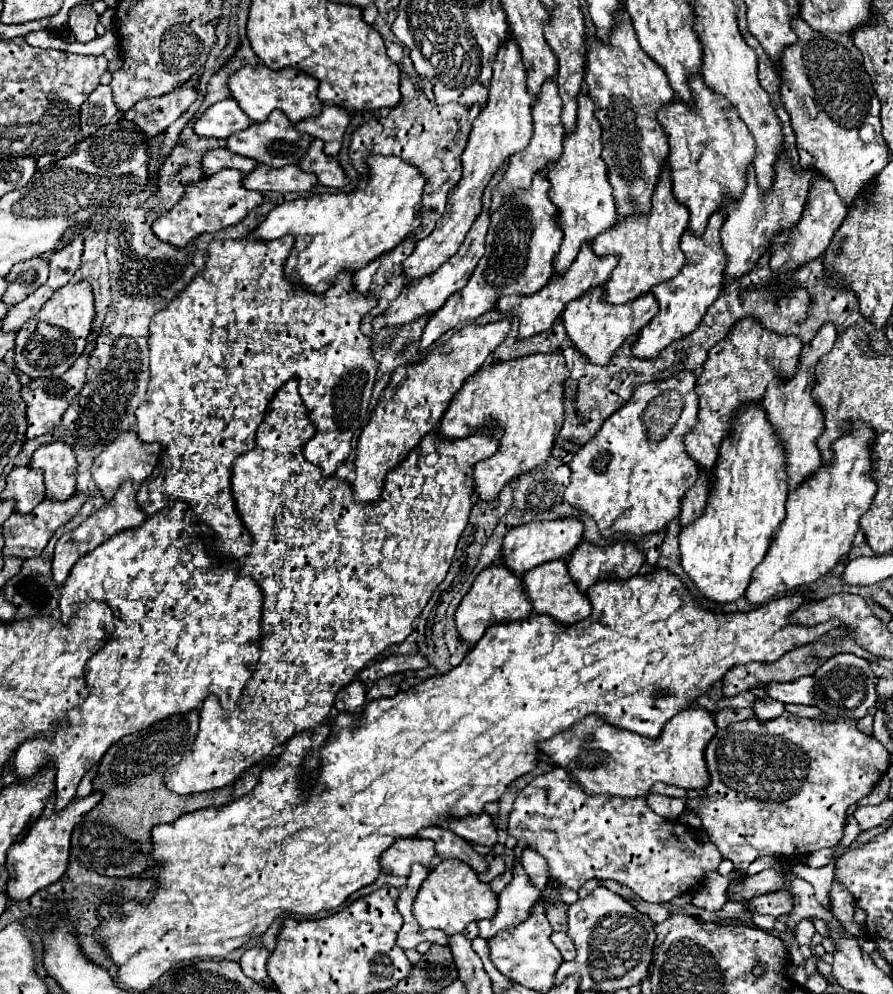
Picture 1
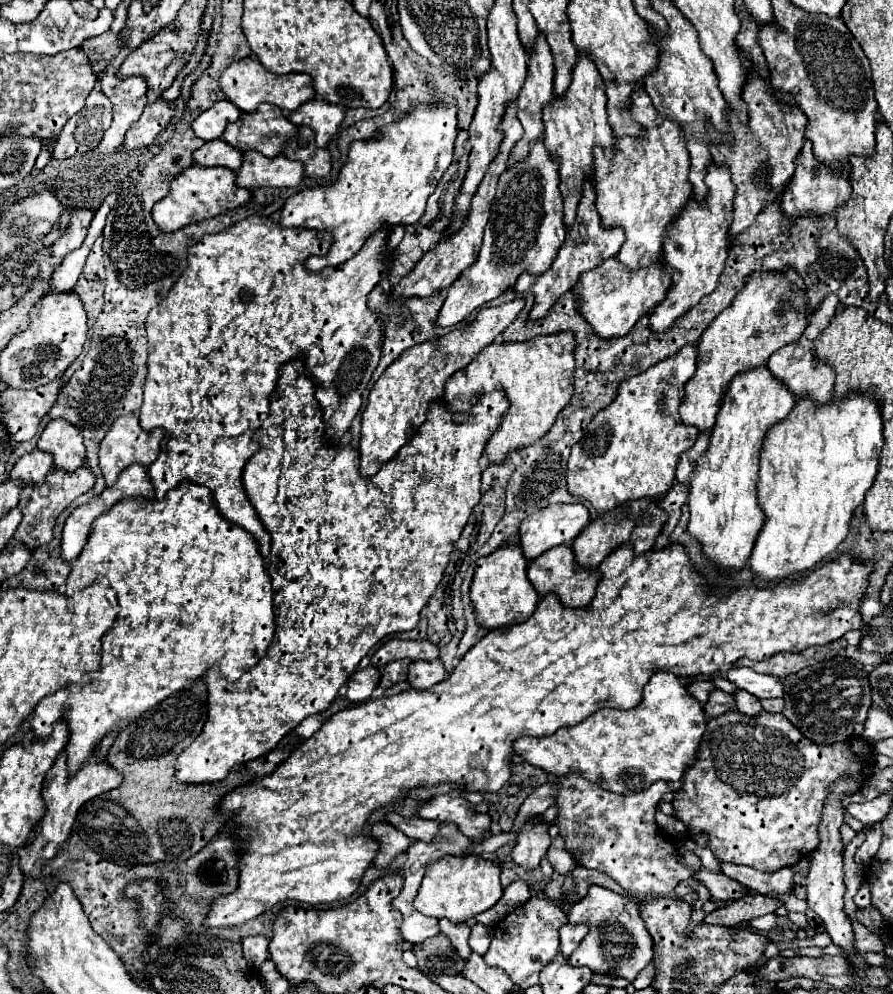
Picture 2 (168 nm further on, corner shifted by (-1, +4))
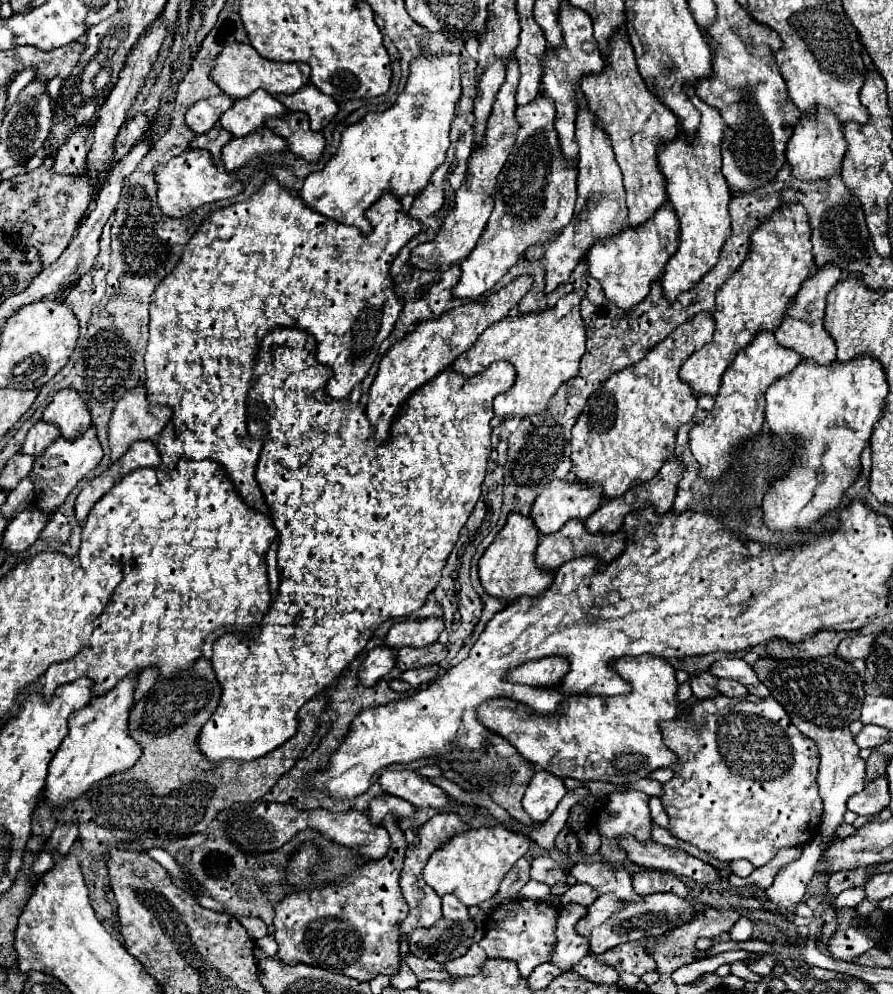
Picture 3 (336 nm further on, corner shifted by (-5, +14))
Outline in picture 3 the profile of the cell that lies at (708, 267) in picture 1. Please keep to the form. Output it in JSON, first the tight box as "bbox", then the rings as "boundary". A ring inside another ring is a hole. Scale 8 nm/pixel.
{"bbox":[658,85,732,301],"boundary":[[[684,85],[684,93],[702,115],[698,133],[694,141],[678,133],[674,141],[668,141],[666,145],[658,147],[658,169],[666,177],[666,193],[680,219],[678,249],[674,257],[670,257],[670,261],[666,263],[664,275],[662,275],[662,289],[668,301],[674,301],[686,289],[692,289],[692,285],[700,281],[702,275],[706,275],[718,263],[718,253],[724,241],[730,237],[728,203],[732,195],[720,171],[720,161],[722,161],[720,141],[722,141],[724,121],[718,109],[706,105],[694,93],[694,87]]]}

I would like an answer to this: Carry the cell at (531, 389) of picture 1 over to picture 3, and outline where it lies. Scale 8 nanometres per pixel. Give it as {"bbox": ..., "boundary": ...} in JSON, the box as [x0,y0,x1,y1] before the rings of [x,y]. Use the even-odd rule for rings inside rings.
{"bbox":[452,291,586,419],"boundary":[[[572,291],[558,299],[558,303],[542,313],[524,313],[516,317],[504,317],[502,321],[490,325],[472,349],[464,351],[452,365],[454,371],[462,375],[478,375],[494,361],[510,361],[516,371],[516,383],[496,397],[494,413],[500,419],[506,417],[528,417],[530,413],[542,413],[550,397],[556,393],[558,385],[572,379],[578,373],[580,359],[584,355],[586,333],[584,321],[580,317],[580,301],[584,291]]]}

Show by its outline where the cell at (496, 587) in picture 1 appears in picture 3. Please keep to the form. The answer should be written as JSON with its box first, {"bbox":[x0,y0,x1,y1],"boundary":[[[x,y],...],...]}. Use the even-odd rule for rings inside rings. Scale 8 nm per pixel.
{"bbox":[478,513,554,603],"boundary":[[[520,513],[508,515],[506,525],[500,529],[500,533],[492,541],[492,545],[484,551],[484,555],[478,563],[482,587],[492,597],[498,597],[506,603],[512,603],[520,595],[538,597],[548,589],[548,585],[552,583],[554,571],[540,569],[534,563],[534,551],[536,551],[536,545],[538,545],[538,537],[540,537],[540,533],[536,529],[532,517],[526,517],[526,515],[520,515]]]}

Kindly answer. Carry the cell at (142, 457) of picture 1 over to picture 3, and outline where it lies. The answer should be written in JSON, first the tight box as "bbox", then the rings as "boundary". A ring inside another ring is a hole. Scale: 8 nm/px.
{"bbox":[108,387,172,461],"boundary":[[[136,387],[136,389],[126,391],[122,395],[122,399],[116,403],[112,419],[110,419],[110,425],[108,425],[108,439],[110,439],[110,449],[112,449],[112,461],[118,461],[128,451],[128,447],[134,441],[140,441],[140,439],[154,441],[154,439],[158,439],[160,431],[166,427],[170,417],[172,417],[172,409],[166,407],[166,405],[156,405],[156,407],[150,409],[150,403],[146,399],[146,389],[144,387]]]}

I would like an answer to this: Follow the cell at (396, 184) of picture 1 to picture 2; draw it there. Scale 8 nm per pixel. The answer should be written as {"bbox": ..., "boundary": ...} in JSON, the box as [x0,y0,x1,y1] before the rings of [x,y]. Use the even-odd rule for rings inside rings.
{"bbox":[280,107,456,271],"boundary":[[[418,107],[408,117],[394,121],[382,129],[382,137],[372,141],[354,141],[350,145],[348,161],[342,167],[338,181],[328,187],[304,189],[302,193],[294,193],[286,199],[280,211],[280,227],[310,227],[316,231],[330,231],[334,237],[332,247],[326,255],[308,257],[308,271],[322,271],[328,265],[340,265],[354,257],[354,253],[380,229],[390,229],[396,225],[412,225],[416,223],[426,207],[428,197],[434,193],[436,183],[450,167],[454,157],[454,139],[456,139],[456,109],[454,107]]]}

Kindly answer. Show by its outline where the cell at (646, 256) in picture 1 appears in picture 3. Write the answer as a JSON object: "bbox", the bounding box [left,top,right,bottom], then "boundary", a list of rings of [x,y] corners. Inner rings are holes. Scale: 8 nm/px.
{"bbox":[580,27,678,227],"boundary":[[[624,27],[610,37],[610,53],[604,57],[604,69],[598,75],[584,75],[580,89],[610,137],[616,163],[624,177],[628,225],[638,227],[666,201],[666,181],[658,171],[656,151],[662,143],[672,141],[678,135],[678,119],[640,77]]]}

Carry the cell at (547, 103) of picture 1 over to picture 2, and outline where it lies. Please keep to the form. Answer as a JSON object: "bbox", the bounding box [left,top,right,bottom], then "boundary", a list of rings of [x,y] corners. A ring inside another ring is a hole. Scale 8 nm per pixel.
{"bbox":[508,33,554,167],"boundary":[[[540,33],[538,39],[536,39],[536,45],[534,45],[534,51],[530,55],[530,63],[528,63],[528,79],[516,99],[516,105],[518,105],[518,119],[524,127],[524,135],[522,139],[516,143],[510,159],[508,159],[508,167],[514,167],[514,163],[518,161],[524,161],[528,157],[528,151],[532,147],[534,141],[542,139],[544,135],[544,123],[542,123],[542,109],[554,101],[554,59],[552,59],[552,53],[550,53],[550,47],[544,39],[544,35]]]}

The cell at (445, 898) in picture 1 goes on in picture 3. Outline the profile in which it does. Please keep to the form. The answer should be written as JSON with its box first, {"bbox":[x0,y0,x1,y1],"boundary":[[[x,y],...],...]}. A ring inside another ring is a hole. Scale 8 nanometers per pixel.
{"bbox":[424,825,530,907],"boundary":[[[504,825],[470,829],[466,833],[454,835],[442,849],[434,851],[424,867],[426,883],[438,893],[456,895],[466,907],[480,905],[482,901],[496,895],[500,881],[512,869],[512,865],[526,855],[530,847],[530,837],[512,831]]]}

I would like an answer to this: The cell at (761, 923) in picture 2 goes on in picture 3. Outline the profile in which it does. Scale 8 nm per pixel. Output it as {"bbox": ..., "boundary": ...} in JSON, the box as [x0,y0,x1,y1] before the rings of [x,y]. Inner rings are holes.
{"bbox":[728,917,752,941],"boundary":[[[740,917],[740,919],[732,925],[732,929],[730,929],[728,933],[730,933],[730,939],[732,939],[732,941],[742,941],[742,935],[744,935],[744,937],[750,937],[750,935],[752,935],[752,921]]]}

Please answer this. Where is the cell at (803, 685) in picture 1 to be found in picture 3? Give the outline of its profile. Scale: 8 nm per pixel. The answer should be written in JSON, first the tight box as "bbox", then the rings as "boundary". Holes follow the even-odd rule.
{"bbox":[710,659,758,685],"boundary":[[[720,659],[710,665],[710,673],[714,677],[726,677],[726,679],[736,679],[742,685],[758,683],[758,677],[754,677],[754,671],[744,659]]]}

